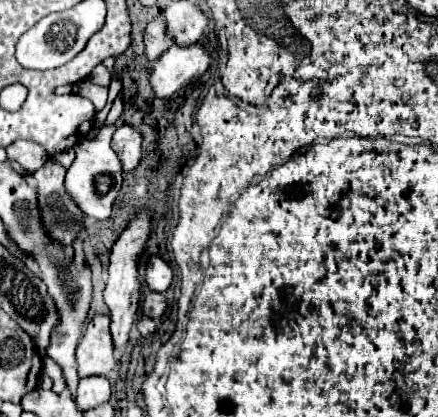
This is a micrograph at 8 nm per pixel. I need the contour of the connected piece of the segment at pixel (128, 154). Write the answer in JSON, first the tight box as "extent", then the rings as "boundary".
{"extent":[112,125,142,171],"boundary":[[[120,125],[112,137],[112,149],[122,161],[124,171],[132,171],[142,155],[142,135],[134,131],[130,125]]]}

